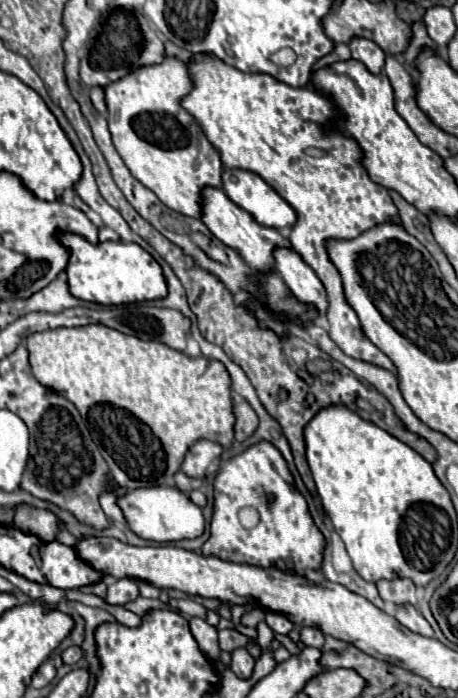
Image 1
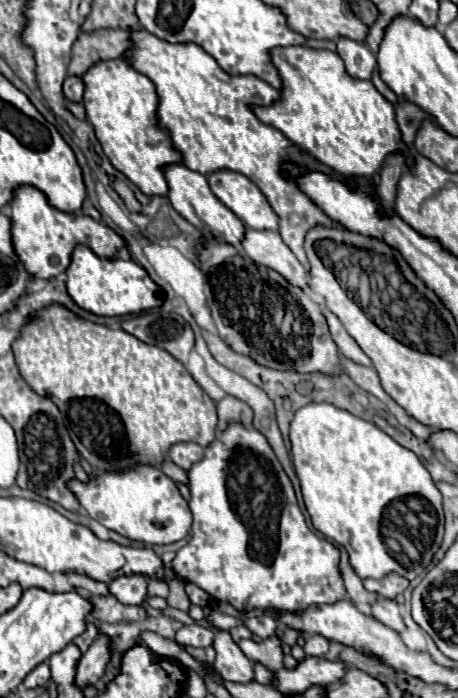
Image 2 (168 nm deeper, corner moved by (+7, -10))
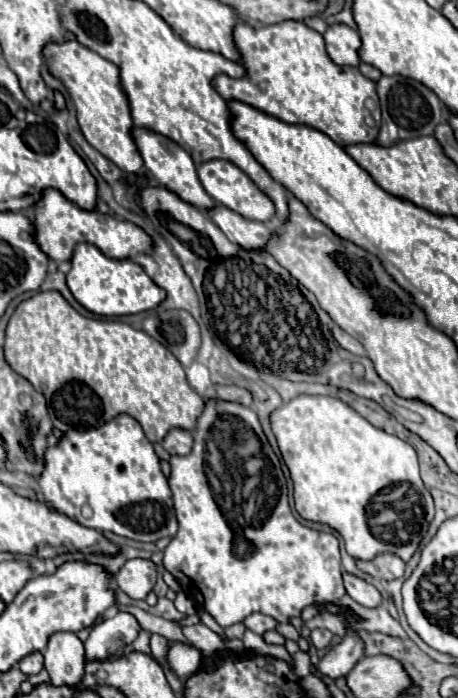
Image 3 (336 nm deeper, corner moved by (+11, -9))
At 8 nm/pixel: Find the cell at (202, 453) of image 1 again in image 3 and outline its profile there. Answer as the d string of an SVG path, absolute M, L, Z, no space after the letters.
M170 430L168 436L162 440L162 448L166 452L170 452L172 456L186 456L192 452L192 444L194 444L194 438L190 432L186 430Z

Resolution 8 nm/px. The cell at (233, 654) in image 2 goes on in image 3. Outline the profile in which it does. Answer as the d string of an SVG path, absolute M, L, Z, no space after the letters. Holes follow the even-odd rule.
M206 402L206 410L198 418L198 426L194 432L192 452L188 456L172 456L170 466L172 466L172 476L168 482L170 482L170 488L174 494L174 506L176 506L176 516L178 516L180 526L178 526L178 534L172 538L172 542L164 550L164 568L180 582L182 588L188 590L186 594L196 602L196 606L204 608L222 628L242 622L248 614L254 614L254 612L272 616L276 622L288 622L288 618L300 616L300 610L306 606L336 604L346 594L344 580L342 580L342 568L340 568L340 548L338 548L336 536L332 536L330 532L318 532L318 530L306 528L292 516L292 510L288 506L288 488L286 488L284 474L280 470L280 462L262 432L258 416L250 408L232 404L232 402ZM276 466L278 466L278 470L274 470ZM262 468L270 468L270 470L262 470ZM214 478L220 482L220 488L218 486L214 488ZM216 490L220 490L220 492L216 492Z

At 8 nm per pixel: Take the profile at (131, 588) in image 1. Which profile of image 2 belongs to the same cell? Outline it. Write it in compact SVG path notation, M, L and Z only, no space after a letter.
M120 575L110 583L110 593L126 605L140 605L146 601L146 587L146 575Z

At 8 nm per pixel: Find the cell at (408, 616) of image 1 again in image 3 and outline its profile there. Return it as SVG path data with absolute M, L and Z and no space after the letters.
M344 574L344 586L346 586L346 592L350 594L350 598L356 600L358 604L362 604L364 608L382 606L382 594L372 584L368 584L356 576Z

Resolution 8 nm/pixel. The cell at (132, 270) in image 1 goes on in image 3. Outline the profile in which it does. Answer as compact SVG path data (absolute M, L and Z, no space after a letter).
M78 244L74 248L74 256L70 260L72 268L66 276L68 288L74 298L90 312L98 316L124 316L138 314L150 308L156 308L164 298L164 290L152 282L152 278L132 260L114 260L106 258L92 244Z

